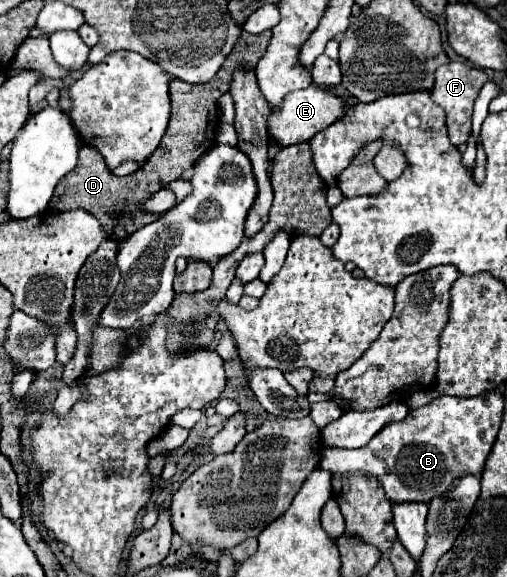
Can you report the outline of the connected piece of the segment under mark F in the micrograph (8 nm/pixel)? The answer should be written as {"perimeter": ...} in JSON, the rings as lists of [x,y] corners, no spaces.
{"perimeter":[[[449,63],[435,71],[435,85],[431,89],[431,99],[445,109],[445,125],[449,133],[449,141],[453,145],[463,145],[467,141],[467,135],[471,131],[471,113],[473,113],[473,101],[477,99],[479,89],[487,81],[487,73],[483,69],[467,69],[463,63]]]}

